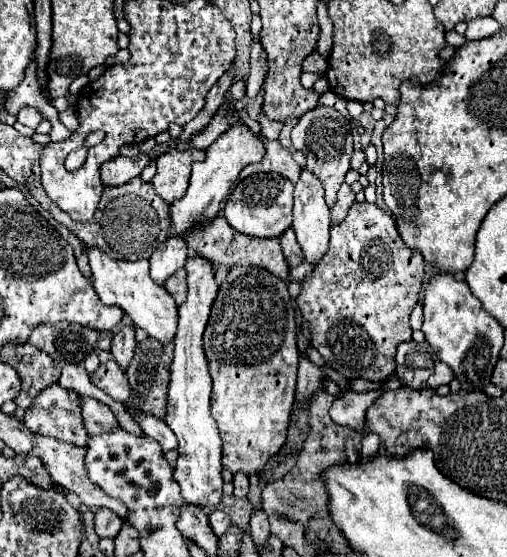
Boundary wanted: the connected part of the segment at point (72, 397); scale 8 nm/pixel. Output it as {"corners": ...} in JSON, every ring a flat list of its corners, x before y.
{"corners":[[52,384,48,388,44,388,32,402,32,406,26,410,24,414,24,426,30,428,36,434,42,436,52,436,56,440,62,442,72,442,72,444,80,444,84,446,88,442,88,434,82,422,82,410,79,406,80,395,72,390,62,388,60,384]]}

